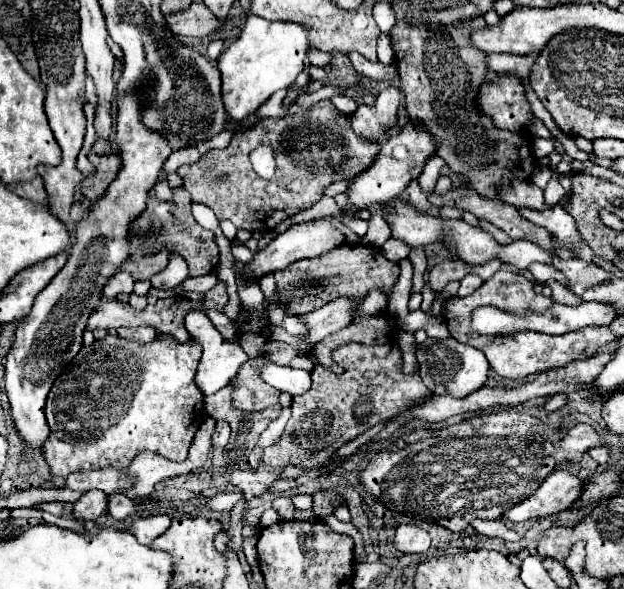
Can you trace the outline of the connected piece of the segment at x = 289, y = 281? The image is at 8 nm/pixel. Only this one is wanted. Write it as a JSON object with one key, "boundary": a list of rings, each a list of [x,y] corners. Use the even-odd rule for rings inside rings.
{"boundary":[[[361,244],[341,246],[333,252],[327,252],[325,256],[307,258],[303,262],[291,264],[289,270],[275,272],[277,294],[281,296],[285,310],[291,310],[293,314],[309,314],[311,310],[317,310],[319,306],[325,306],[327,302],[341,298],[341,296],[351,298],[353,306],[359,306],[363,302],[363,296],[369,294],[369,290],[383,290],[389,296],[397,278],[399,278],[397,264],[389,262],[381,254],[379,248],[361,246]],[[333,272],[335,272],[335,276],[333,276]]]}

